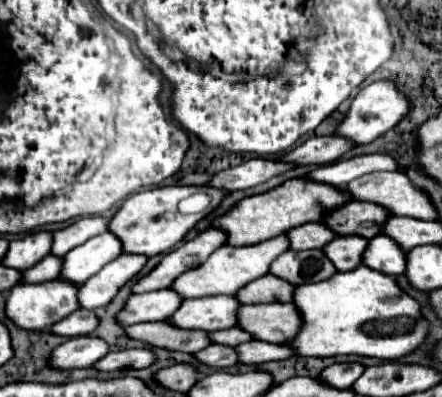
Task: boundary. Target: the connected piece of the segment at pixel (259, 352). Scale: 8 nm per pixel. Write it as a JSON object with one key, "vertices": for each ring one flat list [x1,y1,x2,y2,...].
{"vertices":[[248,341,236,347,240,355,240,363,266,363,266,361,278,361,284,357,294,357,296,349,290,345,268,345,266,341]]}

